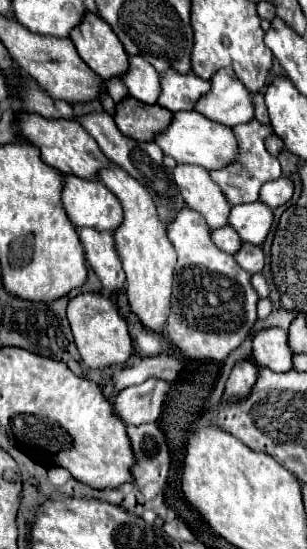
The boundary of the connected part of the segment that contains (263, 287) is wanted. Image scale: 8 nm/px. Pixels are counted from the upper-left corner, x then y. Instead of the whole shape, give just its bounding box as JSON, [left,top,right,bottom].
[251,274,269,298]

